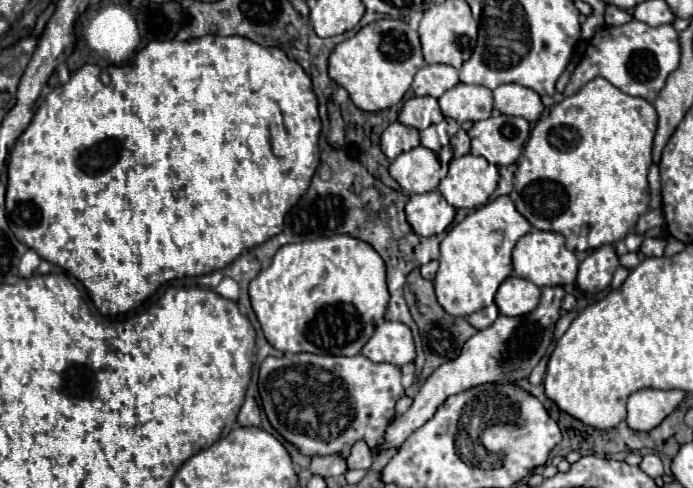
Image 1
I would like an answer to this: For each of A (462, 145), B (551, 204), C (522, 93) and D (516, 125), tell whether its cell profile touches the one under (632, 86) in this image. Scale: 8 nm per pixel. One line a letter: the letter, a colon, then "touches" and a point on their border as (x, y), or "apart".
A: apart
B: touches (614, 86)
C: apart
D: apart

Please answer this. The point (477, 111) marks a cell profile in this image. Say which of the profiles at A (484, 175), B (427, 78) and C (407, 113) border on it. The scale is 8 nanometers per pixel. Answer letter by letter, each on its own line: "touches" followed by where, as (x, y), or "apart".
A: apart
B: touches (448, 90)
C: touches (440, 108)

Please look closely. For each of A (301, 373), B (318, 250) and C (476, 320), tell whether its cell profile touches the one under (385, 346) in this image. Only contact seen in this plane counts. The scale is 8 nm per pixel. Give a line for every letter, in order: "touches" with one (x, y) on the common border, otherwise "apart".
A: touches (380, 362)
B: touches (372, 335)
C: apart

